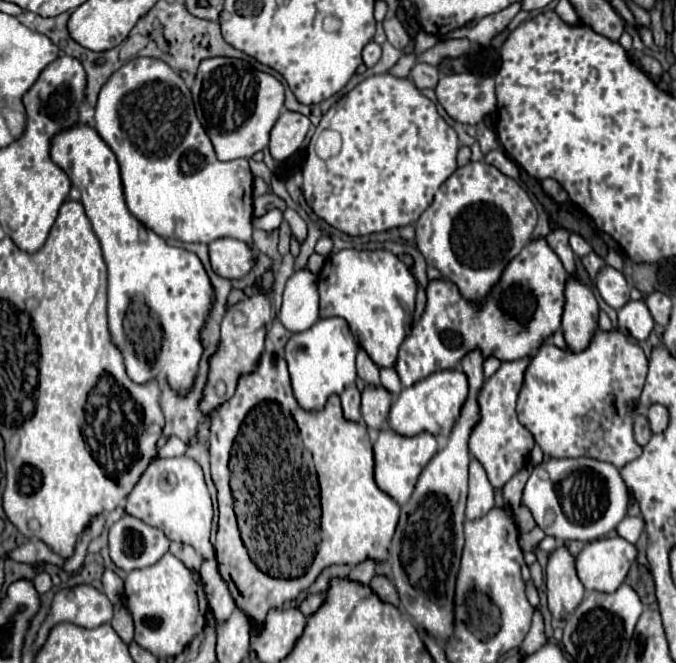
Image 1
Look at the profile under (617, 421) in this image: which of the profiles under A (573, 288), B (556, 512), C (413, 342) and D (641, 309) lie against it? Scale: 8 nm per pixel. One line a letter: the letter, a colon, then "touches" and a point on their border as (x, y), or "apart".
A: touches (586, 347)
B: touches (589, 457)
C: touches (539, 348)
D: touches (628, 336)

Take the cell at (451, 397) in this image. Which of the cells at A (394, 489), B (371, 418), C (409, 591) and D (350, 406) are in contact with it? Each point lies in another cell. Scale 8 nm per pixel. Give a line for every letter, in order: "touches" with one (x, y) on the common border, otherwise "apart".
A: touches (413, 435)
B: touches (388, 412)
C: touches (463, 402)
D: apart

